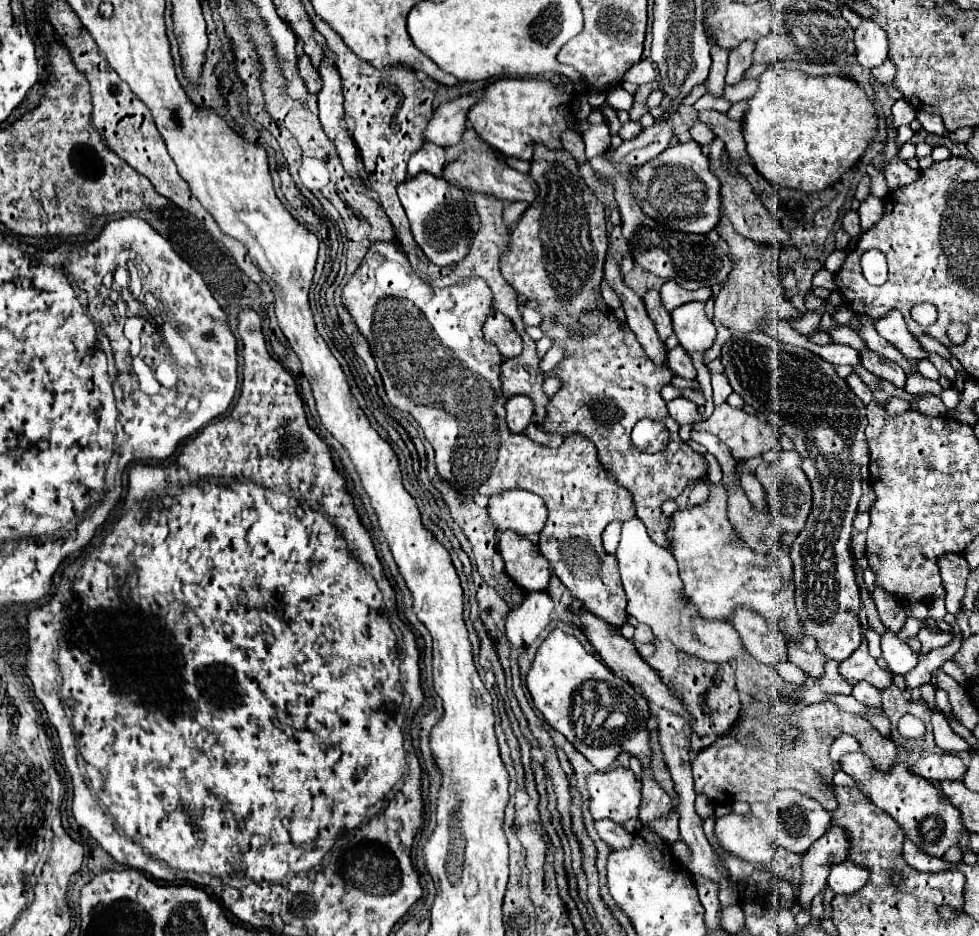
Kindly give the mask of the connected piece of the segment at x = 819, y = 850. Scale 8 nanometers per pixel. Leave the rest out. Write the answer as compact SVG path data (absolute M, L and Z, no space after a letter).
M829 829L821 839L817 839L803 855L803 879L799 885L797 903L803 911L811 911L811 899L825 887L825 877L829 875L829 865L843 863L847 853L847 837L841 829Z

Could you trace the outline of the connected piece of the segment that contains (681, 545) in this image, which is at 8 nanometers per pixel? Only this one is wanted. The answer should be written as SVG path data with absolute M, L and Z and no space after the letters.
M725 483L711 487L709 499L691 509L675 511L669 517L667 541L671 553L679 563L679 575L683 581L685 599L697 607L699 615L709 621L729 621L735 609L749 609L759 613L769 625L791 637L799 649L811 653L817 649L817 641L803 633L803 623L795 609L795 583L785 581L775 571L775 559L771 553L753 551L741 535L735 531L727 517L729 489Z

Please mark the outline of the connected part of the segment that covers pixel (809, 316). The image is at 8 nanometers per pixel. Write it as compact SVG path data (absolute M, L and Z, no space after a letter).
M807 311L807 313L803 313L800 319L796 319L790 324L797 329L799 333L803 333L803 335L807 337L811 331L817 329L819 321L821 321L821 315L817 315L817 313L813 313L813 311Z

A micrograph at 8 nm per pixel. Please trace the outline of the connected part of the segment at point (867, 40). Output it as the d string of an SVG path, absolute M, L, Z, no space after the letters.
M863 21L855 29L855 49L861 67L879 67L887 59L887 35L879 25Z

